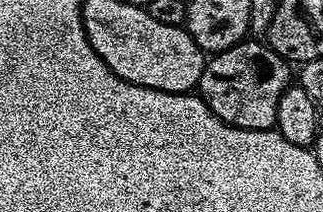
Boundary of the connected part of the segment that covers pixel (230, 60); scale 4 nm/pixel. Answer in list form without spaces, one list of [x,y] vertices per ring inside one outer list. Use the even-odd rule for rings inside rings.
[[[252,39],[240,41],[238,45],[232,45],[230,49],[224,49],[221,53],[214,53],[205,62],[205,70],[201,72],[201,84],[199,96],[211,107],[211,111],[219,119],[223,119],[229,125],[240,129],[272,129],[277,124],[277,108],[283,91],[289,88],[290,62],[284,61],[268,44]]]

